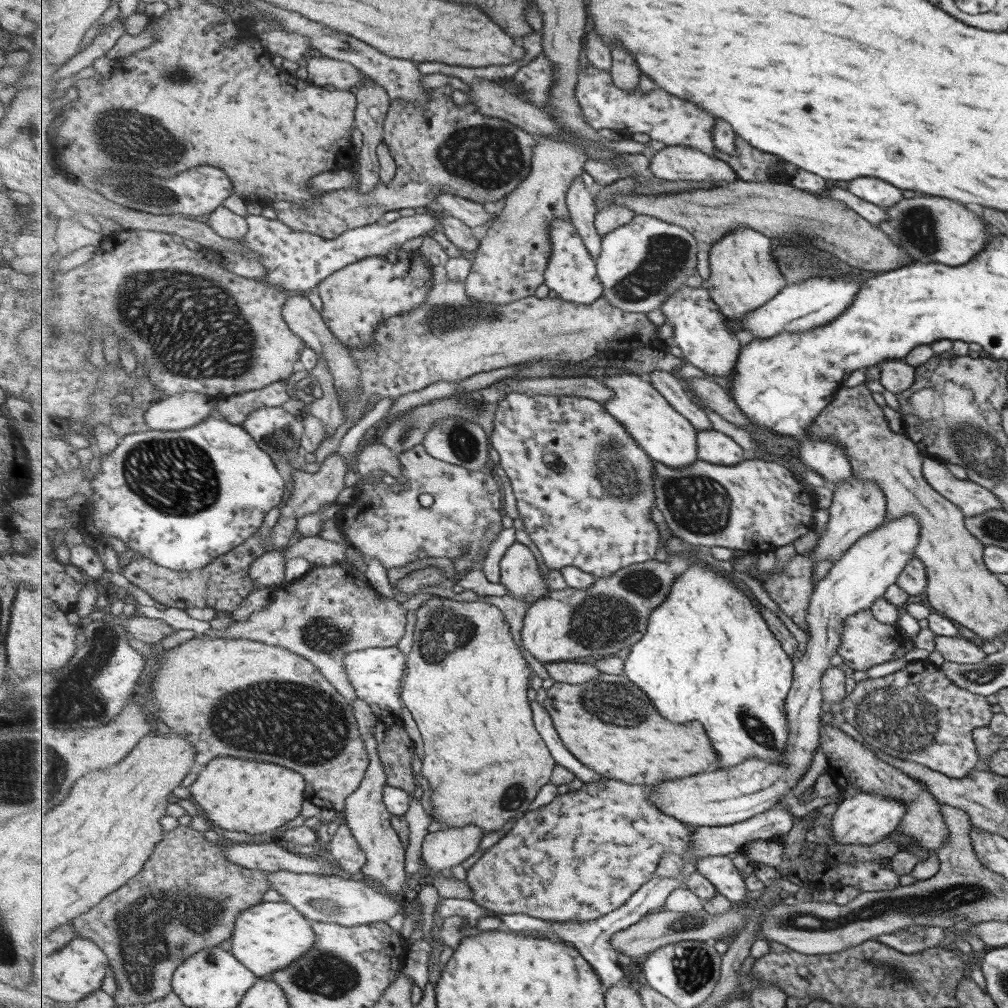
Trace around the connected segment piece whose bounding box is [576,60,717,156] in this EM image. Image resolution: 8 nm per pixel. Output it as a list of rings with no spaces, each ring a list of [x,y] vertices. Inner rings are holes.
[[[584,60],[580,62],[579,84],[577,87],[579,106],[587,124],[595,130],[609,128],[611,130],[628,130],[631,134],[647,134],[652,140],[659,140],[666,146],[683,145],[694,147],[701,152],[714,156],[716,144],[714,130],[717,119],[713,114],[697,108],[693,102],[681,100],[667,90],[653,89],[645,95],[638,88],[626,90],[614,83],[611,71],[595,68],[595,65]]]

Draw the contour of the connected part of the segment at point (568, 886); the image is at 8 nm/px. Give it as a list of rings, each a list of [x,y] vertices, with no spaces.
[[[603,779],[594,783],[584,783],[578,791],[568,791],[558,794],[548,804],[523,814],[505,836],[486,850],[481,858],[467,871],[467,881],[473,891],[473,900],[483,908],[496,912],[496,914],[528,914],[542,918],[543,920],[556,920],[557,922],[587,922],[607,916],[610,912],[621,908],[640,888],[643,888],[656,874],[662,857],[667,852],[675,852],[682,855],[688,852],[692,843],[692,836],[697,827],[688,825],[682,820],[669,816],[663,812],[654,802],[648,799],[648,794],[654,790],[651,786],[640,784],[627,784],[626,782],[613,779]]]

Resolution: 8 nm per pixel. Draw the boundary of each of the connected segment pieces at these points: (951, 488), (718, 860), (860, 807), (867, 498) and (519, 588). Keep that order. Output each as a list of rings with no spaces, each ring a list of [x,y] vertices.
[[[923,456],[921,473],[931,489],[954,504],[964,518],[979,516],[993,509],[1001,509],[991,489],[985,489],[969,480],[957,480],[938,458]]]
[[[708,856],[700,858],[696,870],[703,873],[733,903],[747,898],[744,876],[729,856]]]
[[[860,792],[855,796],[845,797],[832,815],[830,829],[832,839],[837,844],[854,844],[871,846],[896,828],[902,819],[904,804],[890,796],[881,796],[875,792]]]
[[[855,474],[850,479],[835,485],[831,504],[828,508],[828,522],[825,532],[818,536],[814,548],[807,555],[813,559],[814,564],[819,560],[832,560],[834,563],[839,557],[861,537],[877,529],[885,519],[885,497],[877,484],[871,481],[861,481]]]
[[[515,541],[499,562],[500,581],[507,588],[507,596],[531,604],[545,598],[548,589],[545,577],[533,550]]]

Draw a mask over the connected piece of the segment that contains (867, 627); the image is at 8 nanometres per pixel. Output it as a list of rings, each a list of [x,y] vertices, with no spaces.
[[[869,609],[846,616],[841,637],[842,642],[839,643],[836,654],[839,654],[843,659],[842,665],[851,668],[853,671],[860,670],[863,672],[870,666],[891,660],[893,651],[902,645],[904,640],[894,625],[877,622]]]

